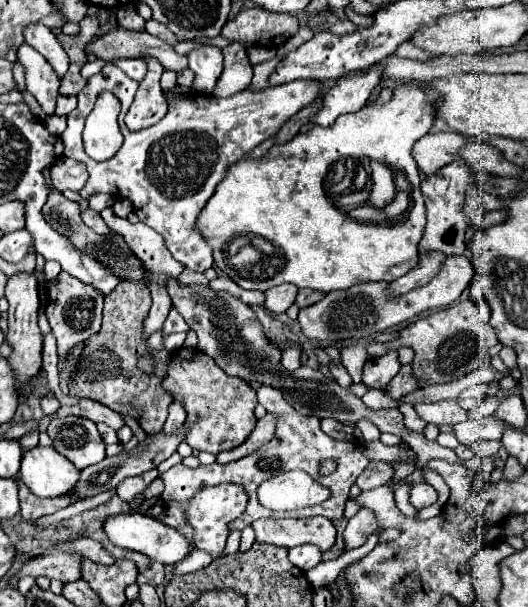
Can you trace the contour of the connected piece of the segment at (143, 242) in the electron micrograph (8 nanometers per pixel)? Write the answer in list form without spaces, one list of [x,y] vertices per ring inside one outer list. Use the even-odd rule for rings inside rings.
[[[111,207],[105,208],[104,211],[100,213],[100,217],[106,221],[106,225],[108,225],[114,233],[122,233],[126,245],[128,245],[128,247],[132,249],[132,253],[140,259],[142,269],[146,271],[146,277],[144,277],[144,279],[146,279],[146,287],[150,289],[150,295],[152,295],[152,309],[150,309],[148,319],[144,321],[144,333],[146,333],[146,335],[152,335],[154,331],[160,331],[160,329],[162,329],[162,325],[164,325],[164,321],[166,321],[166,317],[168,317],[168,311],[172,309],[172,301],[170,301],[170,297],[168,297],[166,283],[168,283],[168,279],[178,277],[178,275],[182,273],[184,265],[178,263],[178,261],[172,257],[172,253],[168,253],[168,247],[164,245],[164,239],[160,237],[160,233],[156,233],[154,229],[148,229],[148,225],[132,225],[128,219],[116,217],[116,215],[112,213]]]

